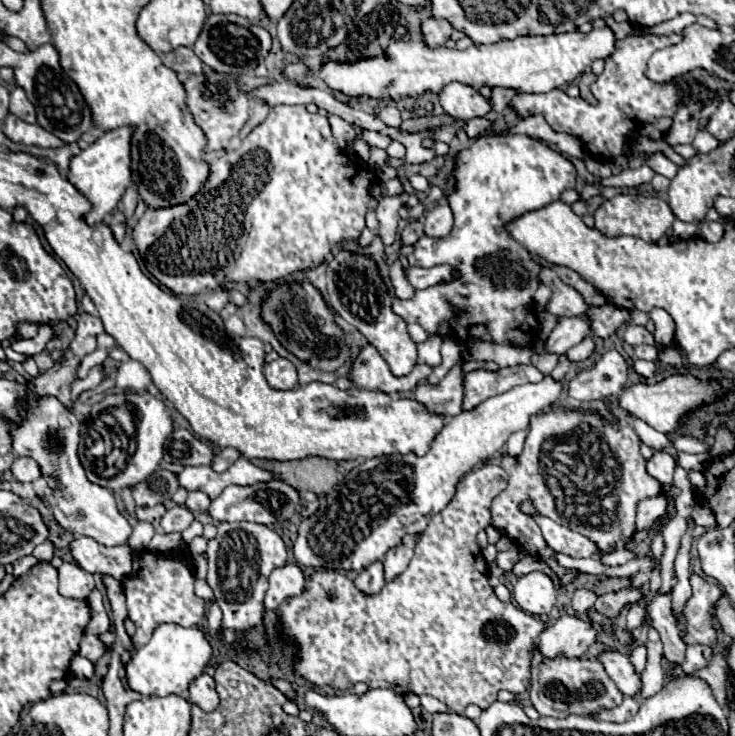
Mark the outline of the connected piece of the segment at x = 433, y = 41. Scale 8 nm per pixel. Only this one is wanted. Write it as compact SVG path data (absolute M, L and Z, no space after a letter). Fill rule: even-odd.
M426 18L420 24L420 34L422 40L426 42L426 46L430 48L440 48L444 46L444 42L450 38L452 34L452 26L446 20L434 20L434 18Z

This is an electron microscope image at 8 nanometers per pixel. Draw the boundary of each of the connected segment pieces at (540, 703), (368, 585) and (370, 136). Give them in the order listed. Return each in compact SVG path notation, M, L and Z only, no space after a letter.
M534 644L532 658L538 658L536 664L532 664L532 678L530 678L530 700L532 706L542 716L552 718L566 718L570 714L590 716L598 712L600 708L614 708L622 702L624 694L616 688L616 684L606 674L604 666L598 662L598 658L546 658Z
M382 560L372 562L370 566L366 566L366 570L358 572L356 578L354 578L354 584L356 584L356 588L360 588L360 590L366 592L366 594L376 594L376 592L380 592L382 586L386 584L386 582L384 582Z
M364 130L364 132L362 132L362 138L364 138L368 144L380 146L380 148L386 148L386 146L390 144L390 138L388 138L388 136L382 136L382 134L378 134L378 132L368 132L368 130Z

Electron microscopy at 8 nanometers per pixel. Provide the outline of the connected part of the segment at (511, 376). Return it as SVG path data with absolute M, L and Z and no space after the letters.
M510 366L498 368L496 372L490 370L472 370L466 374L464 382L464 410L472 410L486 398L502 394L514 386L526 382L540 382L544 374L538 372L534 366Z

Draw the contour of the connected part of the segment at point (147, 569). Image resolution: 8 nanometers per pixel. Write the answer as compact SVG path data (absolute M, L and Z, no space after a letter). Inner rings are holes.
M140 550L134 554L134 570L126 576L122 584L126 594L128 616L136 624L134 634L136 650L148 644L152 632L162 622L174 622L180 626L198 626L204 620L206 602L194 594L194 580L196 578L188 556L186 558L182 554L168 556L150 550Z

